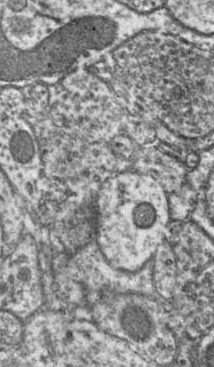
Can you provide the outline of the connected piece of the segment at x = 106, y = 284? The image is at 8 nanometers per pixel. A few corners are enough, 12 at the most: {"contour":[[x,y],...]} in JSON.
{"contour":[[94,239],[68,257],[66,274],[84,305],[104,291],[155,296],[152,259],[114,269]]}

